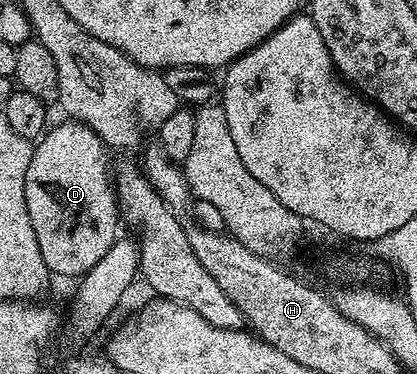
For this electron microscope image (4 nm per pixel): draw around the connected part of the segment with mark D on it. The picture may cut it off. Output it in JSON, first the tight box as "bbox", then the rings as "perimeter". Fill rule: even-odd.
{"bbox":[24,124,119,277],"perimeter":[[[66,124],[60,125],[59,128],[51,127],[33,145],[26,171],[24,198],[28,206],[28,218],[32,218],[32,230],[36,230],[40,254],[55,277],[85,276],[88,270],[92,270],[92,266],[96,266],[96,262],[100,262],[100,258],[104,258],[104,254],[119,235],[118,197],[112,183],[110,160],[106,157],[107,145],[102,143],[102,139],[92,129],[85,126],[77,127],[69,128]]]}

